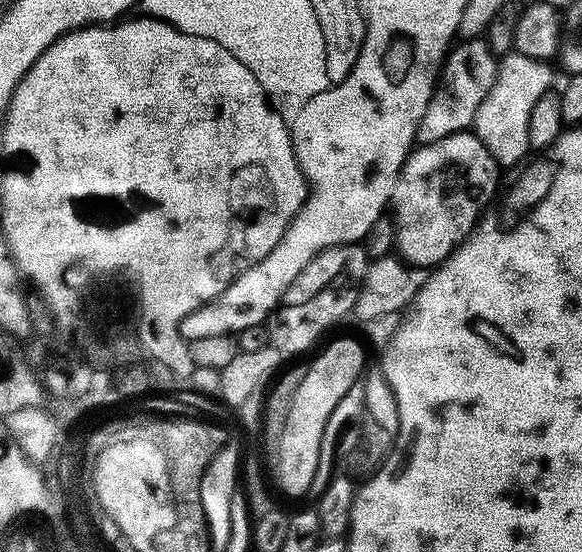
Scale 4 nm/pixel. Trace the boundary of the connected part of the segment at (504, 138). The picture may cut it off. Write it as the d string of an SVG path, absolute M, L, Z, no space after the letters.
M517 52L498 58L496 80L476 112L472 130L488 148L499 167L514 166L525 154L531 153L528 144L528 124L536 102L554 86L554 74L550 71L550 65L549 61Z

